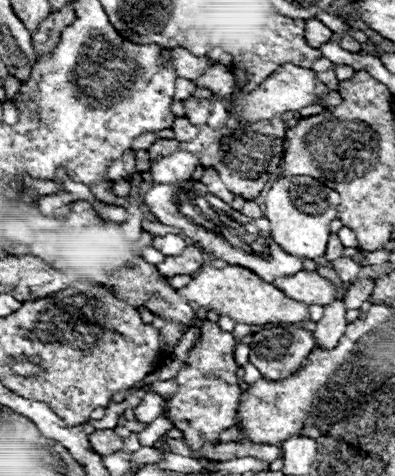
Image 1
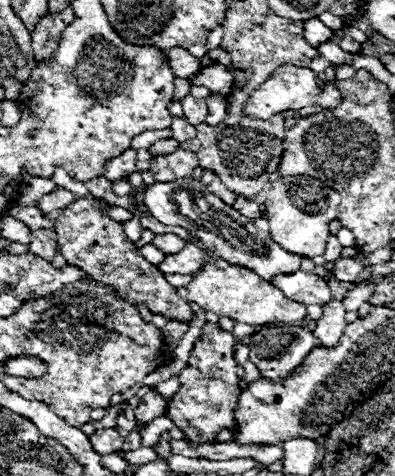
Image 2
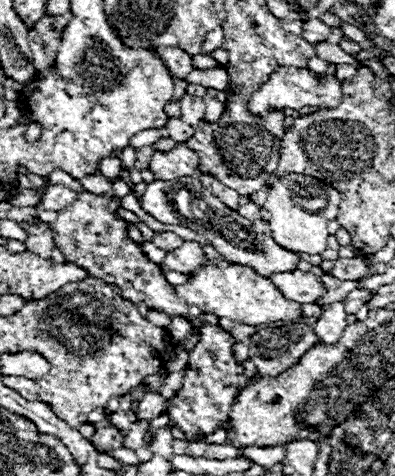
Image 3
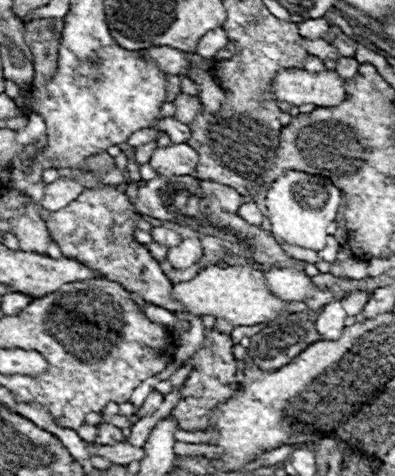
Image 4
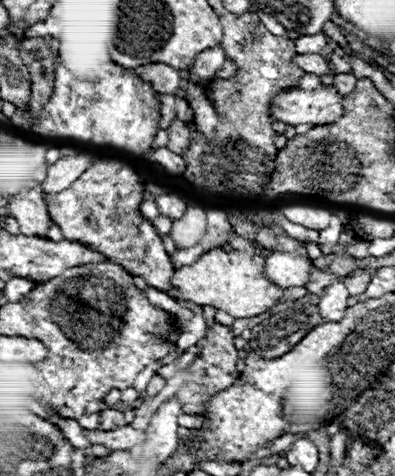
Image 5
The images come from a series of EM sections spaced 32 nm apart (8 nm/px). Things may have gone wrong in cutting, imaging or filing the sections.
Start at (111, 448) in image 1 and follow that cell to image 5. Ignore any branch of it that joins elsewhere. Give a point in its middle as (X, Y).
(110, 420)

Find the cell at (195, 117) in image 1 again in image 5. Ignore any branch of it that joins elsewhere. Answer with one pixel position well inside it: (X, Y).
(180, 135)

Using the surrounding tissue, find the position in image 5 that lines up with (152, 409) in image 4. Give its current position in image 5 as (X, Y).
(155, 393)

